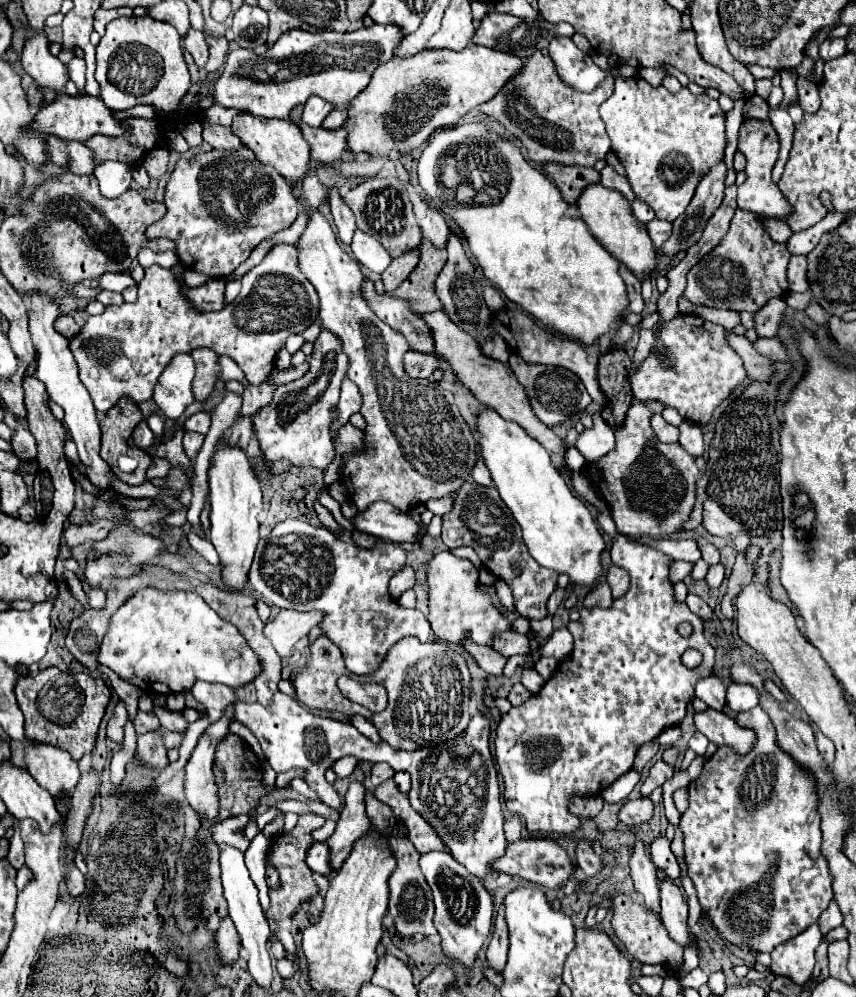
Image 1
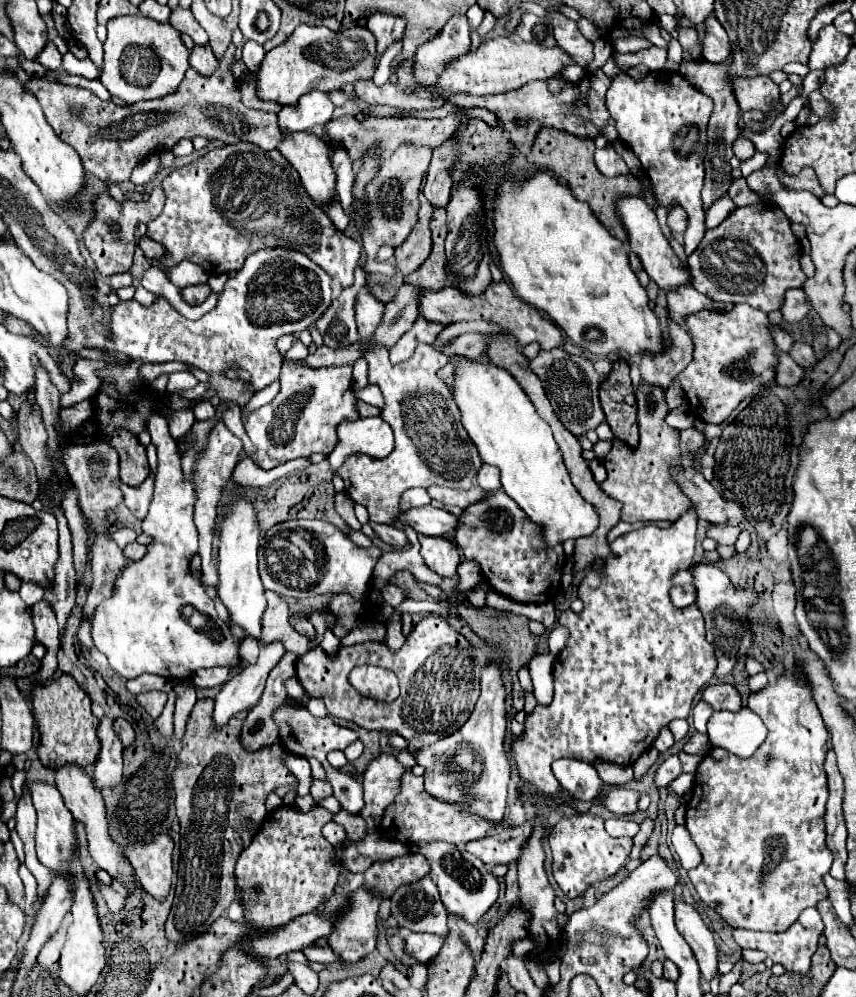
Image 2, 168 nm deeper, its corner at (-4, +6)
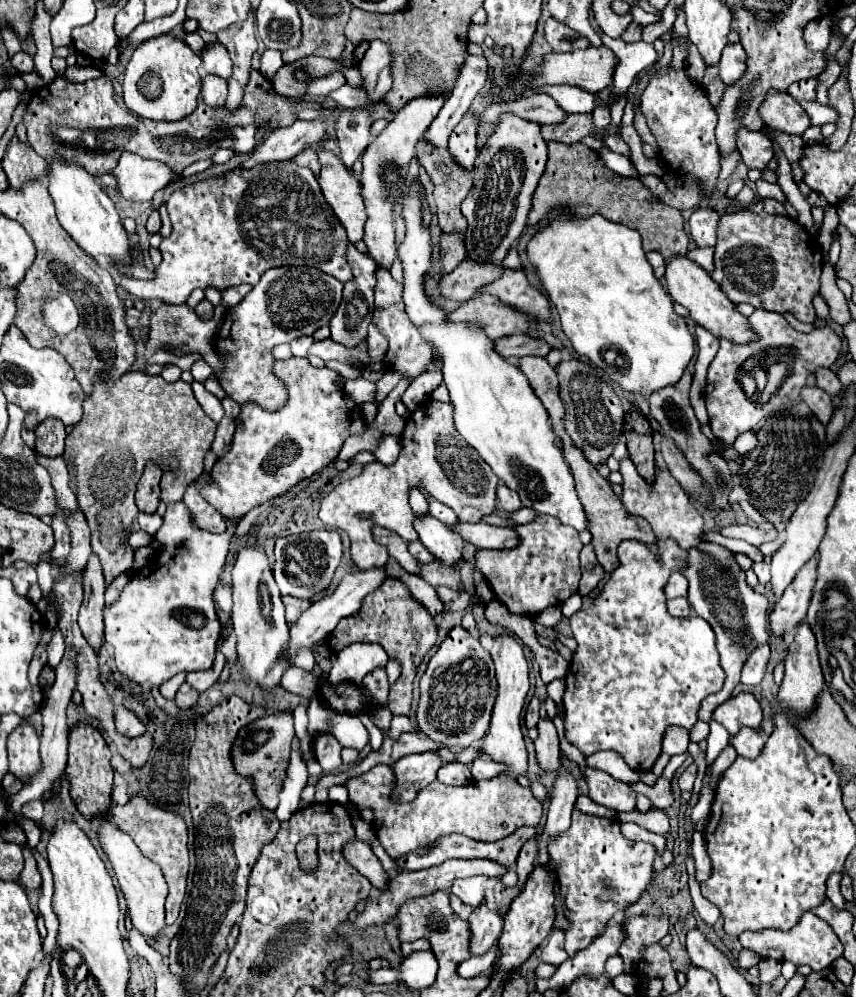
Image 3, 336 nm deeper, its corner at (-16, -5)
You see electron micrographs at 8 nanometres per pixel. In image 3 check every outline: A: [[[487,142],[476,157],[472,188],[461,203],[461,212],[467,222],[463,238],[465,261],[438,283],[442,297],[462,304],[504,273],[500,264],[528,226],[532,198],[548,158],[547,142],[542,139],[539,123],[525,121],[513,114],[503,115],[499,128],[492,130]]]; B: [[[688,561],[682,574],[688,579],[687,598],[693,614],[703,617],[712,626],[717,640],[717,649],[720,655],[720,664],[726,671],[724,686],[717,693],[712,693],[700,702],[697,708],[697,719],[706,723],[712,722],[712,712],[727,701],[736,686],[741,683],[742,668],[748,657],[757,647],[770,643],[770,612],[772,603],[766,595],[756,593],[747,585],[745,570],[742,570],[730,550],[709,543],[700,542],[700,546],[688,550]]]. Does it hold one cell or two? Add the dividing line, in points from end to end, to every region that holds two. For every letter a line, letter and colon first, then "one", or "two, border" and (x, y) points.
A: two, border (465, 260), (471, 259), (499, 265)
B: one

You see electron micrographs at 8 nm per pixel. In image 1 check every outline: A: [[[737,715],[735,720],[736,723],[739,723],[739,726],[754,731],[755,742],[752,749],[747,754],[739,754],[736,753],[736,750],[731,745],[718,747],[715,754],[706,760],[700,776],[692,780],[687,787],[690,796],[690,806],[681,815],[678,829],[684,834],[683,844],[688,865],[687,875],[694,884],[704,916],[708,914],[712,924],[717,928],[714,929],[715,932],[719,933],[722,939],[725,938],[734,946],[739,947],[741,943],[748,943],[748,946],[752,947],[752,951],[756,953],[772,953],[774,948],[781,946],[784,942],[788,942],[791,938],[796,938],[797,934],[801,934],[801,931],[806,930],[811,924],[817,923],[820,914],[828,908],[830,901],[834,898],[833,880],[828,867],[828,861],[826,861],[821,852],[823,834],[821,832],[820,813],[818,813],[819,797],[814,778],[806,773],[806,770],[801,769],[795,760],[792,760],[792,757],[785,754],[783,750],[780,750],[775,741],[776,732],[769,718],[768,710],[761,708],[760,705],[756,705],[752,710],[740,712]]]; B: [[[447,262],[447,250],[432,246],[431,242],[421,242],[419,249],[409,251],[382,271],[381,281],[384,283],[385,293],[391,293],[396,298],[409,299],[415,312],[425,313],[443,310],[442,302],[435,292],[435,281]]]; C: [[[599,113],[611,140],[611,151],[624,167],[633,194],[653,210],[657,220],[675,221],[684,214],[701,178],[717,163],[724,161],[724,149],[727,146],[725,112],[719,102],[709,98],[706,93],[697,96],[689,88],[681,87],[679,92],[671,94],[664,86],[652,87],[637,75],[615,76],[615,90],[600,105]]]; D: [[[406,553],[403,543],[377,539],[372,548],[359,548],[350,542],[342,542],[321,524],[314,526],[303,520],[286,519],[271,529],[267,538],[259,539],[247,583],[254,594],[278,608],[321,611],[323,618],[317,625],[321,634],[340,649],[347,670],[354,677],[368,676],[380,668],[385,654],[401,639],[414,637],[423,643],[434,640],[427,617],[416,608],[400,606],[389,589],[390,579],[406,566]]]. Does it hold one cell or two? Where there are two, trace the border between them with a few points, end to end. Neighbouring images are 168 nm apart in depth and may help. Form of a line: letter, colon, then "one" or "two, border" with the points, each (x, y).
A: one
B: two, border (419, 249), (417, 263), (391, 293)
C: one
D: one

